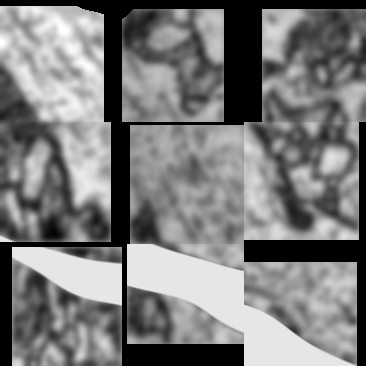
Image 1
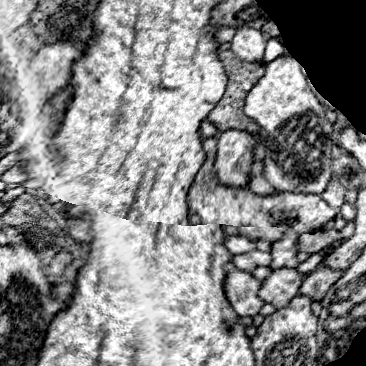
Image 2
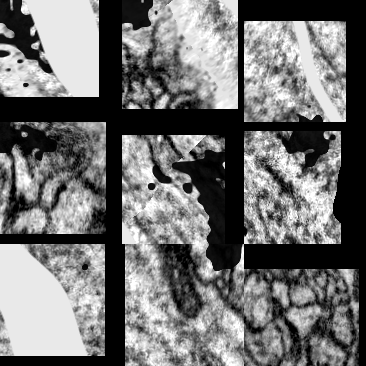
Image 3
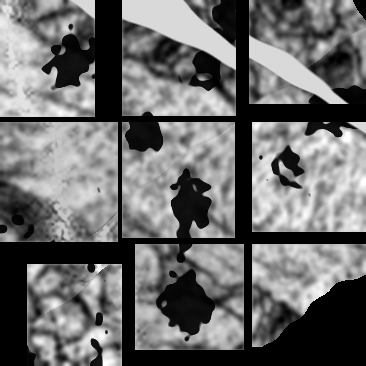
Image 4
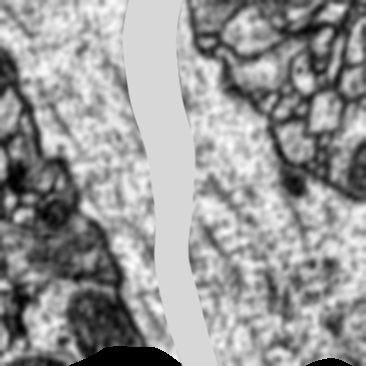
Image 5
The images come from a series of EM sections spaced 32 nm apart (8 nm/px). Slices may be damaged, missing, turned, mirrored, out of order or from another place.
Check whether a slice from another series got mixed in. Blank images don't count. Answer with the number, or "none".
none

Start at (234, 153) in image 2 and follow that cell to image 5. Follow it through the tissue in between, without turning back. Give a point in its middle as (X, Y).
(247, 34)

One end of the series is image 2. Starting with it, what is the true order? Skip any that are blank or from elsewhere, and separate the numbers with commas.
2, 5, 1, 3, 4

